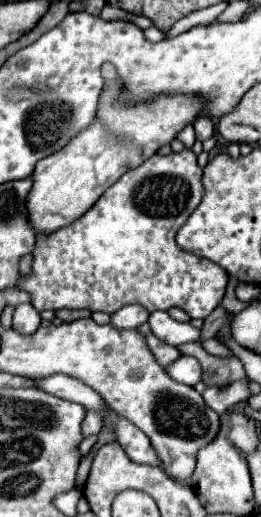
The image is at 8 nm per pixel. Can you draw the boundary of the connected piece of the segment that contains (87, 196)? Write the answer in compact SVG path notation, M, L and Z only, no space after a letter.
M104 66L104 76L108 80L98 118L82 134L72 138L60 152L44 158L36 164L32 172L32 190L28 192L28 222L36 234L54 234L56 230L70 226L72 220L80 218L94 202L110 188L124 172L140 166L148 160L162 144L170 144L186 124L192 124L202 108L200 98L168 94L158 96L150 106L122 106L114 104L112 98L120 90L120 82L112 66Z

